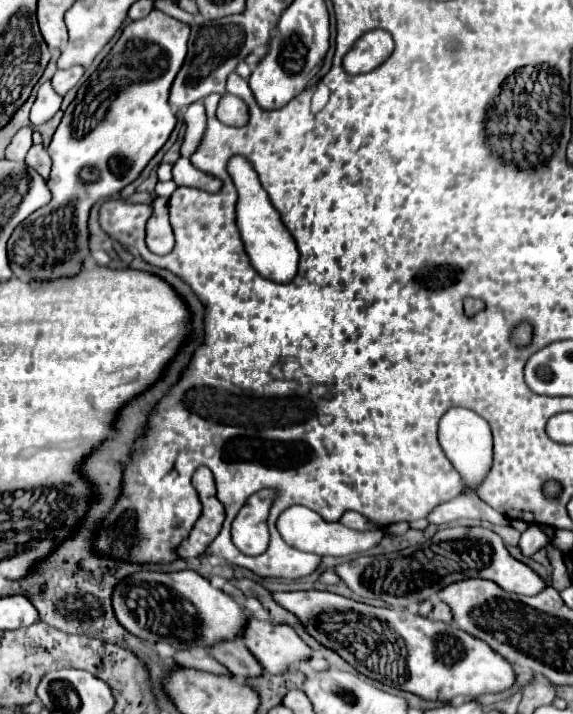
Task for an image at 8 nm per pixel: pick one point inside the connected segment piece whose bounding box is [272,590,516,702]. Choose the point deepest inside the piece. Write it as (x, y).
(441, 662)

